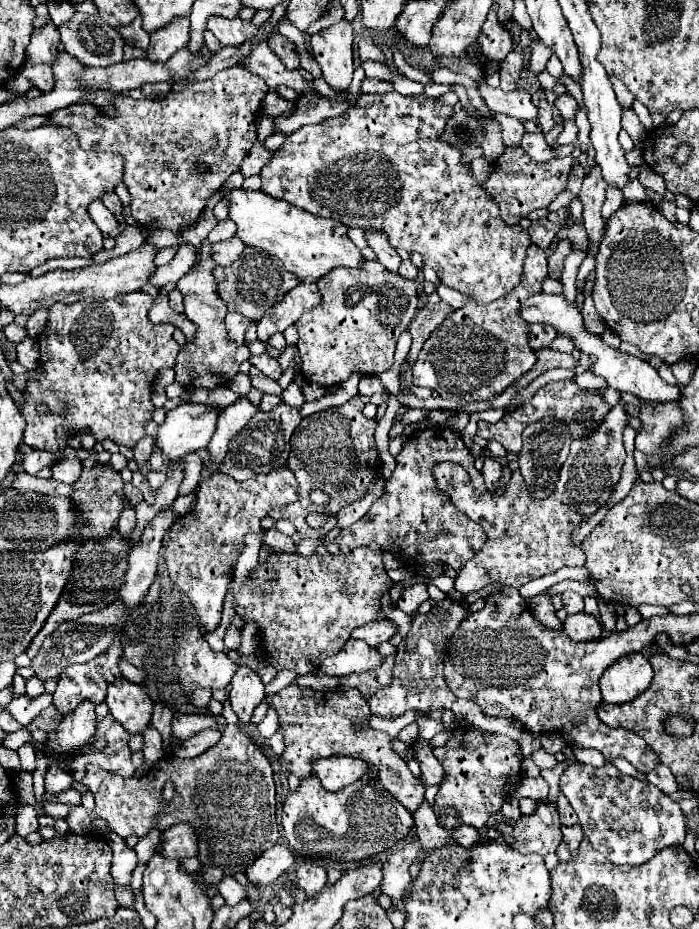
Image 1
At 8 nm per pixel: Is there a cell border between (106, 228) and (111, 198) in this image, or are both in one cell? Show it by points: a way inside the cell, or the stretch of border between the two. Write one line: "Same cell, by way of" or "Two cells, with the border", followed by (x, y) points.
Two cells, with the border (102, 200), (103, 204), (117, 217)

